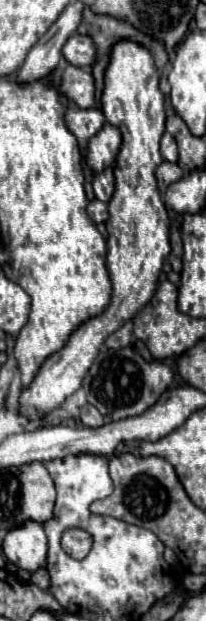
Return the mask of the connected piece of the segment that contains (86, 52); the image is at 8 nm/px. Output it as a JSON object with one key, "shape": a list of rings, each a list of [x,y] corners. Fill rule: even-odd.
{"shape":[[[73,34],[69,36],[69,40],[65,42],[65,46],[61,48],[63,58],[73,64],[73,66],[89,66],[95,60],[95,48],[93,42],[89,40],[89,36],[81,36],[81,34]]]}

